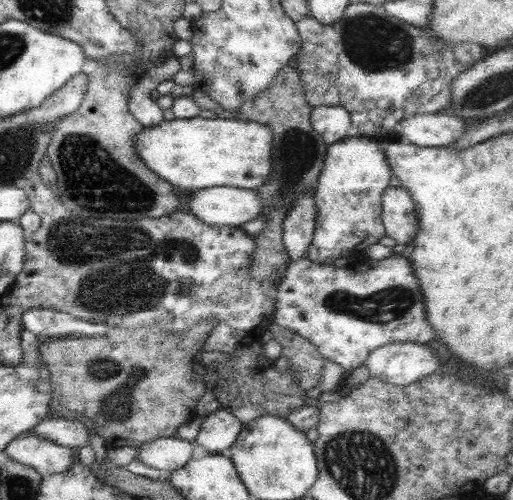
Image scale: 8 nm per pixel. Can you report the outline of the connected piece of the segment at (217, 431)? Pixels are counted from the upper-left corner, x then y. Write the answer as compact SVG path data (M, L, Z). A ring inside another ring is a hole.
M220 409L205 416L194 440L210 454L220 454L236 443L243 423L228 410Z

